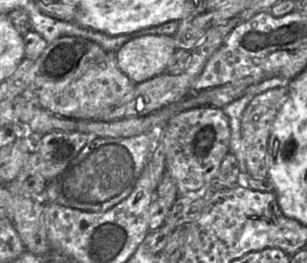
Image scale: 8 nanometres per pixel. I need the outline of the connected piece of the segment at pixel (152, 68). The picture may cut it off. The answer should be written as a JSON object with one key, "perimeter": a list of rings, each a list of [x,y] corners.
{"perimeter":[[[144,35],[126,42],[116,53],[118,67],[135,84],[166,71],[176,51],[171,35]]]}

